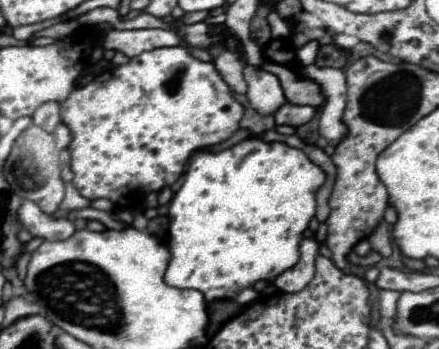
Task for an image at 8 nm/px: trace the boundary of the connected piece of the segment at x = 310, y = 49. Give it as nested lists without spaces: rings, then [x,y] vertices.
[[[308,42],[306,46],[302,46],[302,48],[296,52],[296,60],[298,60],[298,64],[308,66],[308,64],[314,64],[316,54],[318,54],[318,42]]]

